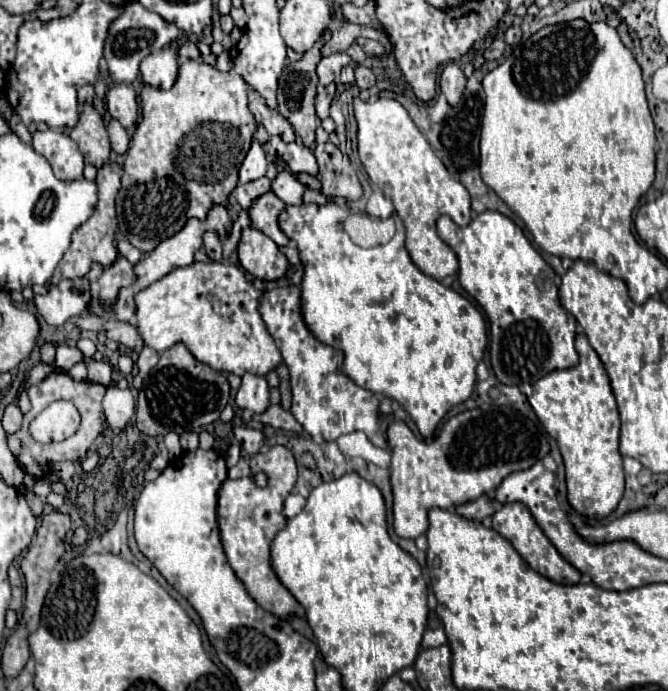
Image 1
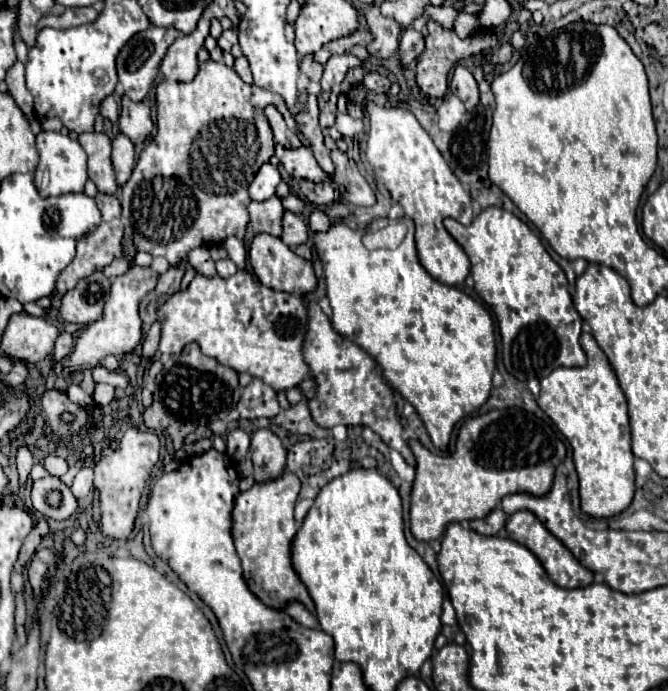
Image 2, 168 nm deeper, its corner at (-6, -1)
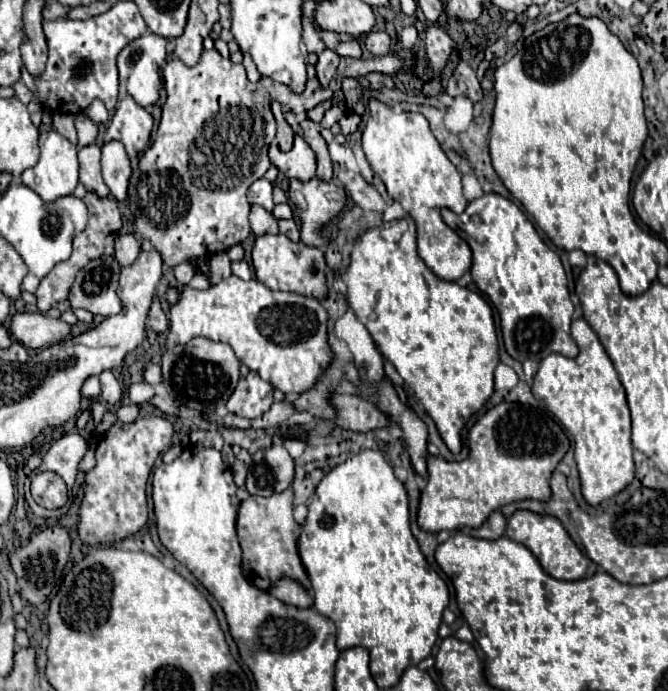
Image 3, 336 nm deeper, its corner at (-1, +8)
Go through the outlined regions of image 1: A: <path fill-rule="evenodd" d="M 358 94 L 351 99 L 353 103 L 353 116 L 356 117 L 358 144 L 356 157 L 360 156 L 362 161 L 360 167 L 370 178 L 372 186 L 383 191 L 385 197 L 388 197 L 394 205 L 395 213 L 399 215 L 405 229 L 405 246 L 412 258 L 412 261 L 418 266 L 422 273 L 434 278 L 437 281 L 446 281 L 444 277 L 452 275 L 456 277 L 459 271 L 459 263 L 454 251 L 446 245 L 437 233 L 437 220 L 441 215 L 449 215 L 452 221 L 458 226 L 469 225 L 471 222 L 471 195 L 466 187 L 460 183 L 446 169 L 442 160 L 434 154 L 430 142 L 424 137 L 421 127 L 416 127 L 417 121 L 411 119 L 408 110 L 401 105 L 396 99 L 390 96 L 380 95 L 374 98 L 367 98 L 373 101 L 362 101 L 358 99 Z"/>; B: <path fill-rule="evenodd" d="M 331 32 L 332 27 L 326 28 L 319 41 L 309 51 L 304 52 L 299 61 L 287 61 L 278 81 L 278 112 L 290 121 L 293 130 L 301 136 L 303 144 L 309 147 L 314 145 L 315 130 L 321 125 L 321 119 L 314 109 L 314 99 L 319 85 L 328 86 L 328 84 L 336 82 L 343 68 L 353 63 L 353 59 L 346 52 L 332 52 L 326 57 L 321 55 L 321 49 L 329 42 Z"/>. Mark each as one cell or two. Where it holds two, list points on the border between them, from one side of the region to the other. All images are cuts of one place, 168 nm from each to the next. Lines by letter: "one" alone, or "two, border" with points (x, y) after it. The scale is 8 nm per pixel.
A: one
B: two, border (322, 56), (315, 66), (315, 72), (320, 84)

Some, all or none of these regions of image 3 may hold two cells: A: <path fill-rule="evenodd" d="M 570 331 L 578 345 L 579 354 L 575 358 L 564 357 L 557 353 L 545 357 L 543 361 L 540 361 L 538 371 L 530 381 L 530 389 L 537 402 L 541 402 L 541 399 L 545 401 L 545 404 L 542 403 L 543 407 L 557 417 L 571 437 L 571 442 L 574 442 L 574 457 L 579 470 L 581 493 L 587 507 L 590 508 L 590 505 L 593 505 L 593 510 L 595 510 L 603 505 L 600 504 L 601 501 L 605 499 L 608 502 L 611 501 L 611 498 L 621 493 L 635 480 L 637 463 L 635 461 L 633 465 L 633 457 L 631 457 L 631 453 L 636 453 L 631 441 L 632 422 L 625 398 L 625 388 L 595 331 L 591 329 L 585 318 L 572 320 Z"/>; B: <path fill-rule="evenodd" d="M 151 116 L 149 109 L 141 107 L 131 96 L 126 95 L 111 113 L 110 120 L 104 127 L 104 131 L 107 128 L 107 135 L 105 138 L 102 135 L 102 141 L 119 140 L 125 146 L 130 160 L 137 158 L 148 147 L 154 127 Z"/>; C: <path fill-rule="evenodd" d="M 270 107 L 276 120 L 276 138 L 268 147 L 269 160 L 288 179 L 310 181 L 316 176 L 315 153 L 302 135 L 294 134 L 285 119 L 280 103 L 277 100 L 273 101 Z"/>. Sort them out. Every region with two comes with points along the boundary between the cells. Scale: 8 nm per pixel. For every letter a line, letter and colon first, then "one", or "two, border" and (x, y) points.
A: one
B: one
C: two, border (294, 134), (292, 146), (286, 151), (281, 150), (277, 146), (275, 139)

